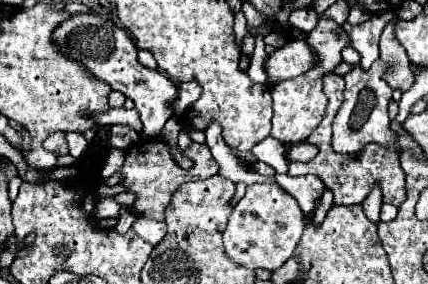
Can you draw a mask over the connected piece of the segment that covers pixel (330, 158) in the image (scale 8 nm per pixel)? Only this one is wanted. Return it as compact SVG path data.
M327 72L323 76L323 90L329 98L329 108L327 108L327 114L323 118L323 122L319 124L319 128L315 128L307 142L317 146L319 152L315 158L311 158L309 162L295 162L295 160L289 160L289 176L299 176L299 174L315 174L323 180L325 188L329 188L335 196L333 204L337 206L351 206L351 204L361 204L361 198L369 196L373 184L379 184L381 186L381 194L383 194L383 202L385 204L403 204L407 194L405 194L405 174L401 172L401 166L399 166L399 154L391 148L381 148L377 144L369 144L365 146L357 156L349 156L349 154L337 154L333 152L331 148L331 122L337 114L337 110L341 108L343 104L343 90L345 90L345 82L343 82L343 76L337 76L333 72Z

